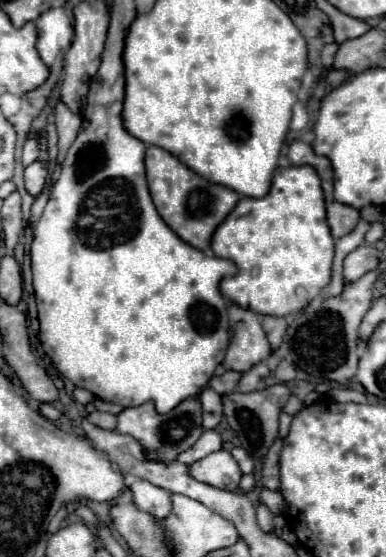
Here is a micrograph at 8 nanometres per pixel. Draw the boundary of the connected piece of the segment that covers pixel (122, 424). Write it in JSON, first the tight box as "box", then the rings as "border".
{"box":[115,399,203,465],"border":[[[187,399],[185,403],[177,405],[173,411],[169,411],[165,415],[153,411],[151,403],[145,403],[145,407],[129,407],[117,415],[117,429],[115,431],[121,435],[133,437],[143,447],[145,459],[161,461],[161,463],[169,465],[171,461],[177,459],[179,453],[187,451],[203,433],[201,403],[199,403],[199,399]]]}

